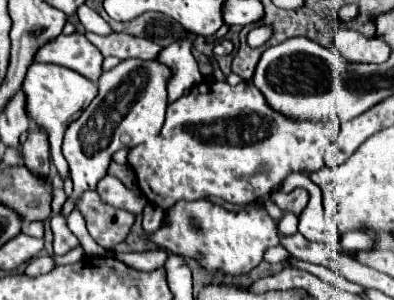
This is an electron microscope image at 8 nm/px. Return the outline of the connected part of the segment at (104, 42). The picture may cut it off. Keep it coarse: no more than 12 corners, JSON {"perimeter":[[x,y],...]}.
{"perimeter":[[84,34],[102,56],[152,60],[160,52],[152,40]]}

